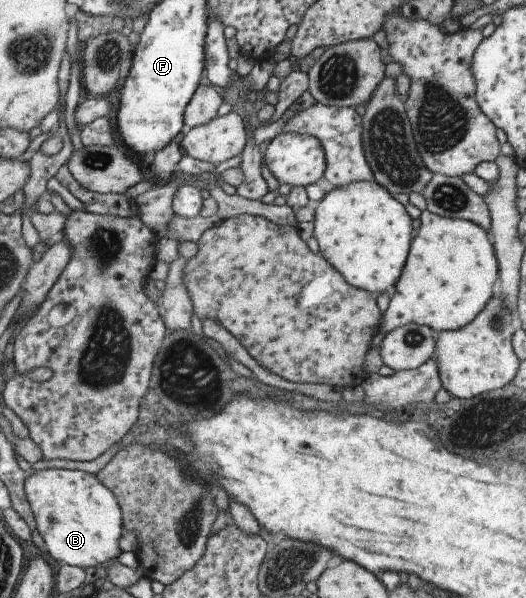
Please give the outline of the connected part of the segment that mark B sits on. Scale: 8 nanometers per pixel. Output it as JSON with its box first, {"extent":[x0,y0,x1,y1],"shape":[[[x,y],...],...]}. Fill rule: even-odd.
{"extent":[23,469,124,569],"shape":[[[68,469],[34,471],[25,477],[23,489],[36,529],[54,561],[83,569],[108,564],[122,553],[118,547],[124,534],[121,510],[94,474]]]}

